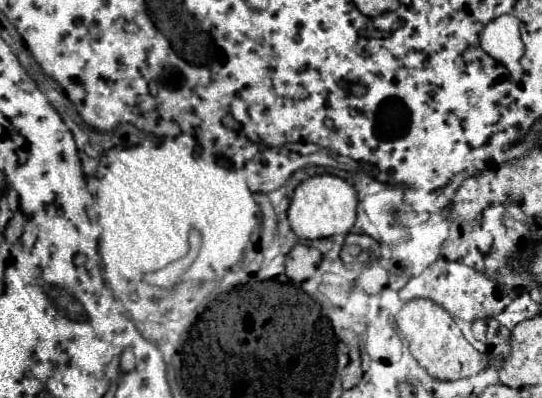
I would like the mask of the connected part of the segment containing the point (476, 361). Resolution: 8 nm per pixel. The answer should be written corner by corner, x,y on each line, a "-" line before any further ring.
427,299
409,301
397,315
397,327
401,335
409,341
409,349
417,363
435,379
463,379
477,375
487,367
487,355
479,353
461,333
451,315

